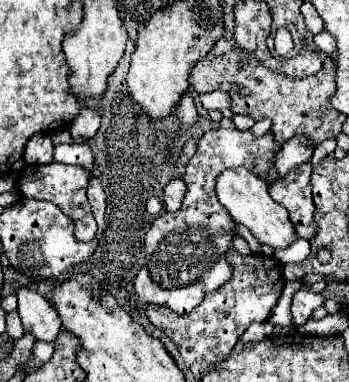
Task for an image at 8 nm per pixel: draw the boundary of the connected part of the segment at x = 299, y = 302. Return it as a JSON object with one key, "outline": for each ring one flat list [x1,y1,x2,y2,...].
{"outline":[[299,288,293,294,293,302,291,302,291,312,293,312,295,326,305,324,311,318,313,310,319,308,323,302,325,302,325,298,321,294,315,294,315,292,307,290,307,288]]}

